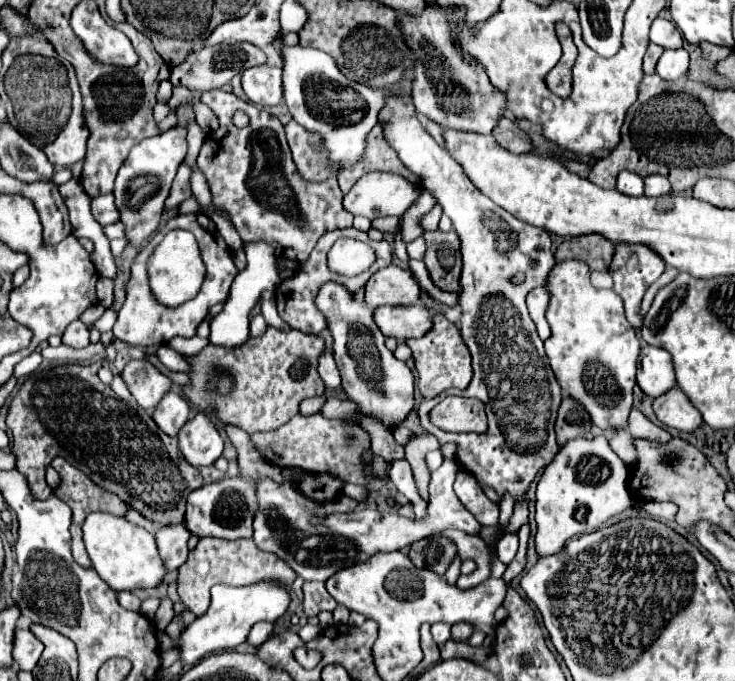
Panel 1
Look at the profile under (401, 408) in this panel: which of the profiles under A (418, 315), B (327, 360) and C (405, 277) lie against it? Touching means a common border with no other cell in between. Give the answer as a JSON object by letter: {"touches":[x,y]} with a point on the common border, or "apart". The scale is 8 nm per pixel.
{"A":{"touches":[378,325]},"B":{"touches":[338,368]},"C":{"touches":[368,305]}}

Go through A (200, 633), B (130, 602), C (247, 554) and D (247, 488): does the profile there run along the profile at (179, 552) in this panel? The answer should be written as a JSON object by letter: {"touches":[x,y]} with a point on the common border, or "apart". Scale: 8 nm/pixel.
{"A":"apart","B":"apart","C":{"touches":[183,562]},"D":{"touches":[187,528]}}

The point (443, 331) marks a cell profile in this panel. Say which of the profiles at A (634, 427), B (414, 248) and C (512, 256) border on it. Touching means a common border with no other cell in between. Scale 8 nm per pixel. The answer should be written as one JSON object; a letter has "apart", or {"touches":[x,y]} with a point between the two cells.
{"A":"apart","B":"apart","C":{"touches":[471,368]}}

